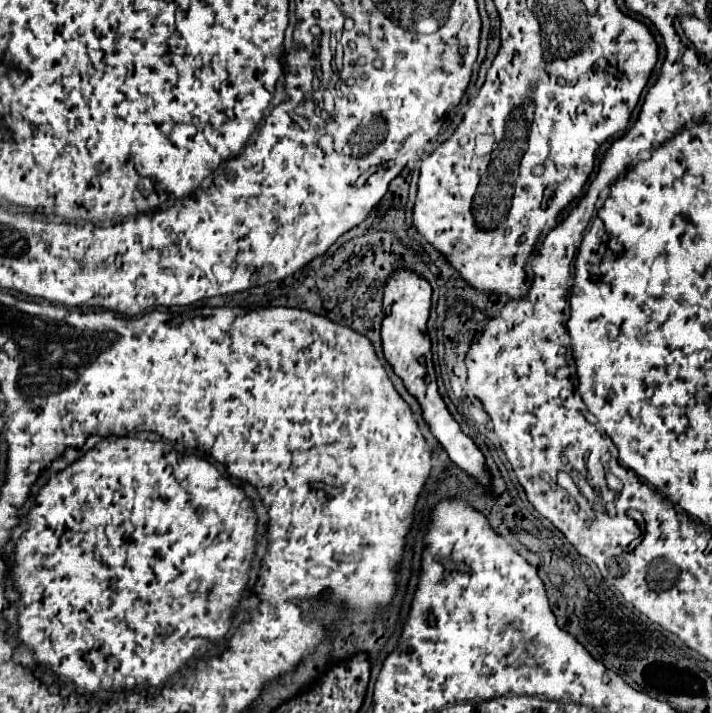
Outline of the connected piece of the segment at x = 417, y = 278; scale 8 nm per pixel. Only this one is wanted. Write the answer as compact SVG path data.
M396 268L390 274L390 278L384 284L384 300L382 300L382 312L384 312L382 352L384 352L386 362L392 366L394 374L402 378L406 390L418 400L418 404L422 408L422 416L424 416L426 424L430 426L430 432L444 446L450 460L464 472L472 474L484 488L488 488L490 474L484 466L482 452L460 430L458 422L450 416L446 404L442 402L442 398L438 394L432 352L430 352L430 338L426 332L426 322L428 322L428 314L430 314L430 296L432 296L432 288L420 274L406 270L406 268Z

